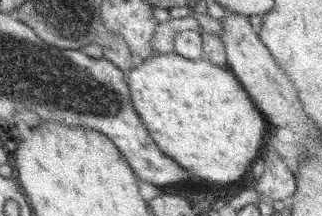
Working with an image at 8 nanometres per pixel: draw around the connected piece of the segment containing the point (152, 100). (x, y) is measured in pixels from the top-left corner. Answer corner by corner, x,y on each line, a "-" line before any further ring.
173,51
138,61
135,68
125,72
125,78
131,90
133,106
149,129
149,135
165,155
169,155
171,160
175,159
196,179
234,183
247,173
253,161
263,153
268,138
265,137
267,120
227,67
223,68
205,59
190,60

